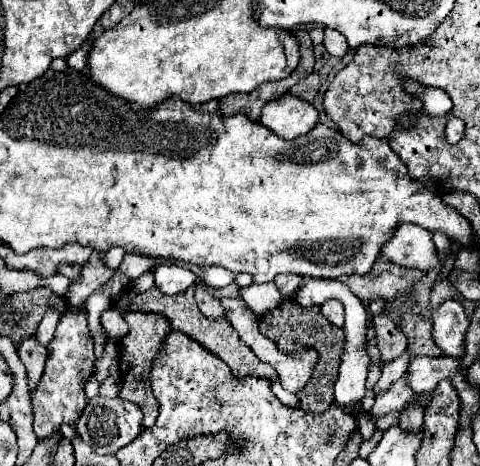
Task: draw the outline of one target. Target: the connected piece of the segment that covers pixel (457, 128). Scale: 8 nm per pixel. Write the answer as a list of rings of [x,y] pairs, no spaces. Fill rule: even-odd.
[[[457,117],[450,118],[445,128],[448,143],[457,144],[464,135],[464,122]]]

